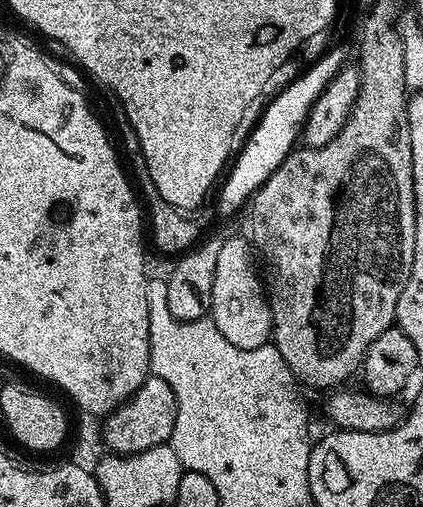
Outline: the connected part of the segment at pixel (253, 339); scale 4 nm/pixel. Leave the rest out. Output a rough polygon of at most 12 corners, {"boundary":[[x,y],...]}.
{"boundary":[[247,237],[224,238],[210,318],[249,350],[269,345],[272,310]]}

